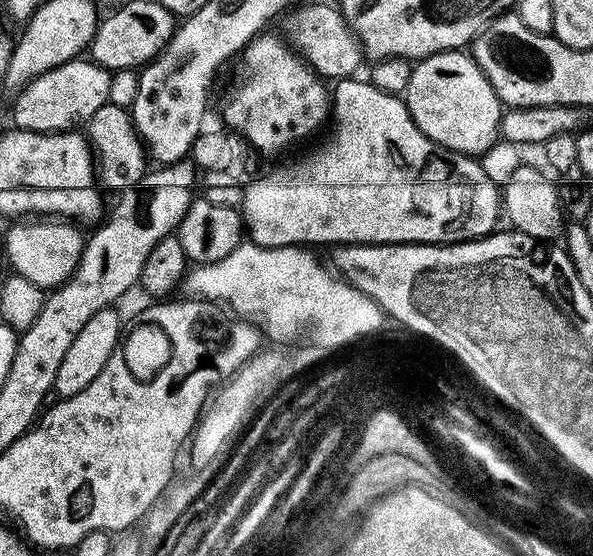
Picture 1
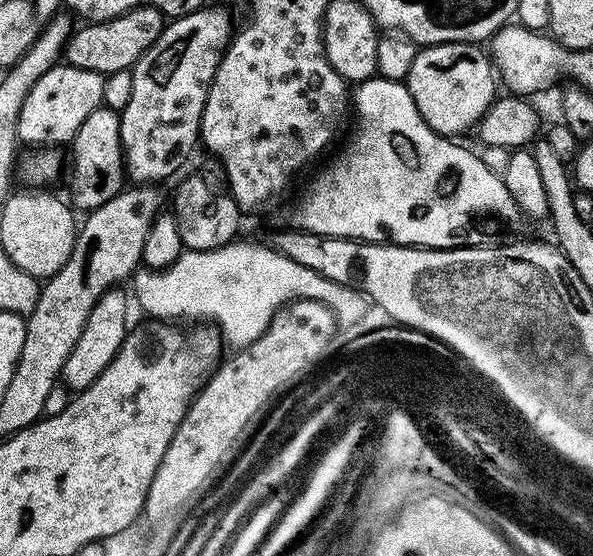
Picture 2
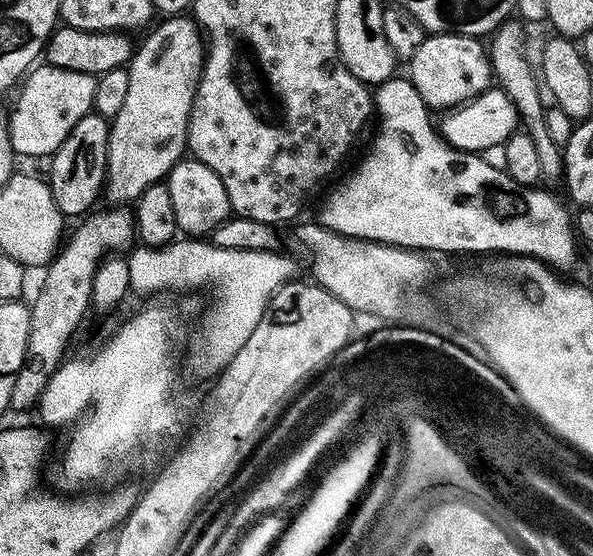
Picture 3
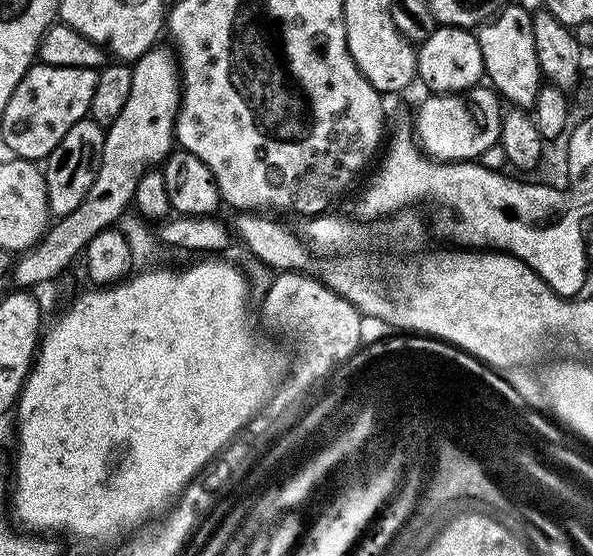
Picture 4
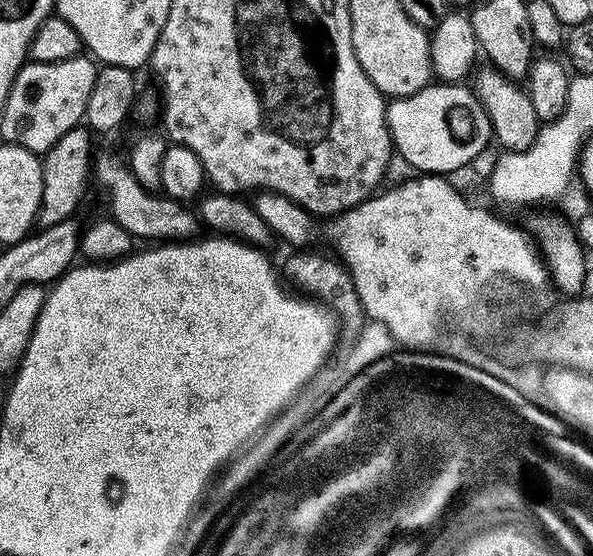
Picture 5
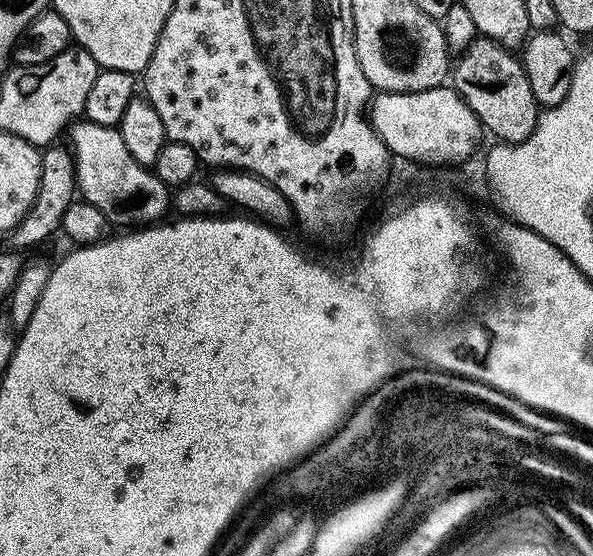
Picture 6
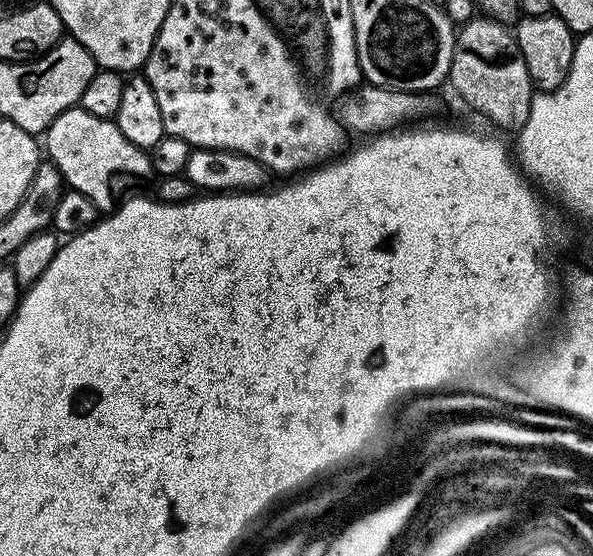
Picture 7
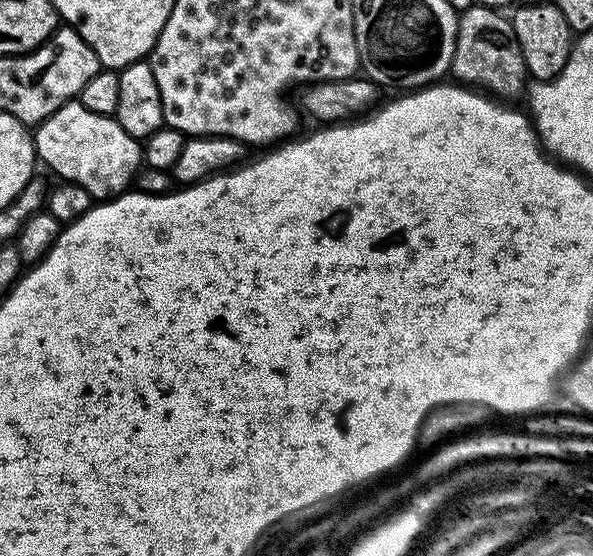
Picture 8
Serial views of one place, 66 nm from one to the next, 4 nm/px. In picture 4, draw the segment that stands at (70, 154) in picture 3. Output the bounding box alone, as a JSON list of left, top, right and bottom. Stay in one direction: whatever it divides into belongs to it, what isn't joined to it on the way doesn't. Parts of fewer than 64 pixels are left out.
[42,118,105,218]

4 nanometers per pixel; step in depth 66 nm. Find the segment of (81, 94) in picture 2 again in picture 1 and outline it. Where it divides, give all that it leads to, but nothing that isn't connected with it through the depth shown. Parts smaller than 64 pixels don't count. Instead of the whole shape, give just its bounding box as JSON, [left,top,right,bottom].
[12,58,112,132]

